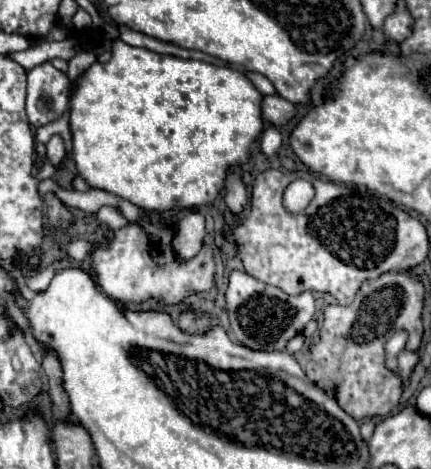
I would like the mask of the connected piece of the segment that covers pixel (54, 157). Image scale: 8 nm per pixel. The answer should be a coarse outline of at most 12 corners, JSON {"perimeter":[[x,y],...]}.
{"perimeter":[[52,135],[46,143],[48,159],[58,165],[64,155],[64,141],[60,135]]}

